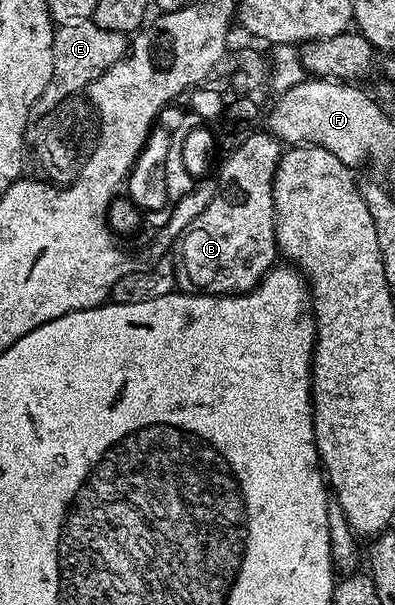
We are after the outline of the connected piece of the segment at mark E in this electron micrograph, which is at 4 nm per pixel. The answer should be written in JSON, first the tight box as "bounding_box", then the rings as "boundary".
{"bounding_box":[42,18,130,104],"boundary":[[[75,18],[72,22],[62,22],[56,26],[54,36],[54,81],[46,86],[42,92],[43,98],[48,98],[48,104],[56,104],[58,100],[64,102],[71,99],[73,90],[78,86],[84,87],[98,76],[102,76],[125,57],[130,45],[129,39],[118,32],[110,32],[106,28],[98,28],[98,24],[91,18]]]}

